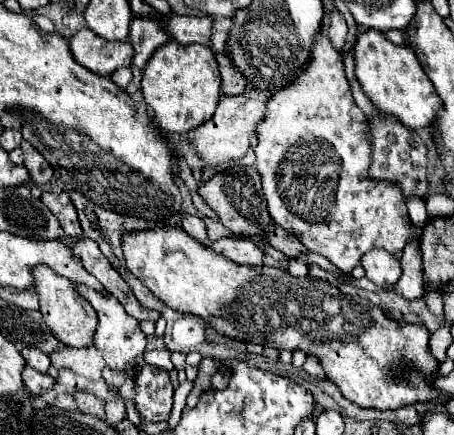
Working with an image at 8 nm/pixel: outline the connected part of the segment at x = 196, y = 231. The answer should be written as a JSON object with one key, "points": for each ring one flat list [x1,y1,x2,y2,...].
{"points":[[181,214,181,228,191,234,195,240,201,240,203,244,207,244,207,232,205,232,205,224,199,216,191,216,191,214]]}

